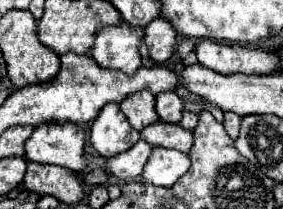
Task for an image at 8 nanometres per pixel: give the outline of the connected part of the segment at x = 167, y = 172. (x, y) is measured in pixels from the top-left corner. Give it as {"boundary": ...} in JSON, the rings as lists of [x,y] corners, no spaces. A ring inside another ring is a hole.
{"boundary":[[[154,147],[150,153],[150,161],[146,161],[144,171],[140,175],[142,183],[158,185],[158,187],[172,187],[178,177],[182,177],[190,167],[190,159],[186,153],[176,149]]]}

